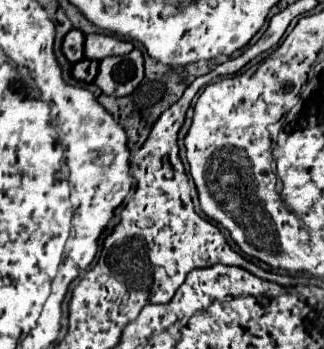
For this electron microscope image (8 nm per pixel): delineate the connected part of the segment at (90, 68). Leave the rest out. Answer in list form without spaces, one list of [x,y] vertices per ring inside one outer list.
[[[80,60],[72,66],[70,74],[80,80],[80,82],[92,82],[96,78],[96,72],[98,72],[98,62],[96,60]]]

